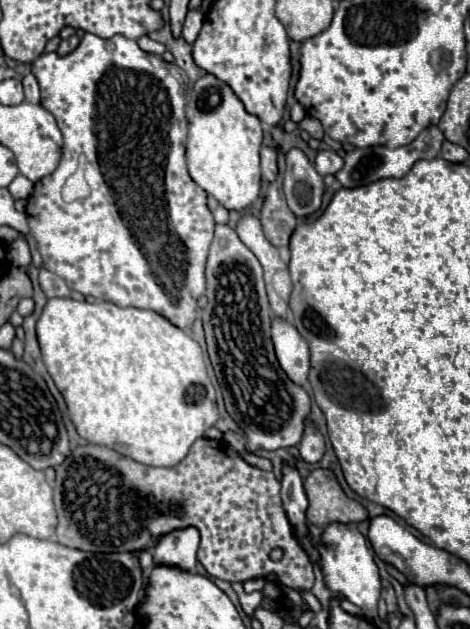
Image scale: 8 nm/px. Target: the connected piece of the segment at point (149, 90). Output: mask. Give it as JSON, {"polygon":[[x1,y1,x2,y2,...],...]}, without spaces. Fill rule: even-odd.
{"polygon":[[85,33,79,47,65,57,59,57,57,53,43,53,33,63,33,75,37,77,39,87,41,87,41,105,57,119,57,127,61,129,63,139,65,139,63,157,61,157,59,167,51,175,47,175,47,177,43,177,35,183,35,189,33,189,31,197,27,199,27,207,25,207,31,235,35,237,39,253,43,257,43,267,47,271,63,277,69,289,75,289,83,295,91,295,95,299,109,301,109,303,115,303,119,307,153,309,153,311,161,313,163,317,167,317,169,321,173,321,177,327,189,329,191,323,197,317,197,299,205,293,203,269,205,269,205,259,207,259,209,245,213,241,215,221,213,221,213,215,207,207,207,193,189,177,189,171,187,171,187,165,185,165,185,141,187,141,185,91,187,91,187,83,185,83,183,71,177,65,163,61,161,55,151,55,151,53,141,51,135,41,129,41,125,37,101,39,97,35],[83,153,87,157,85,173,87,173,87,183,91,187,91,195,87,199,65,203,63,197,61,197,61,187,63,187,65,179,77,169,77,159]]}

